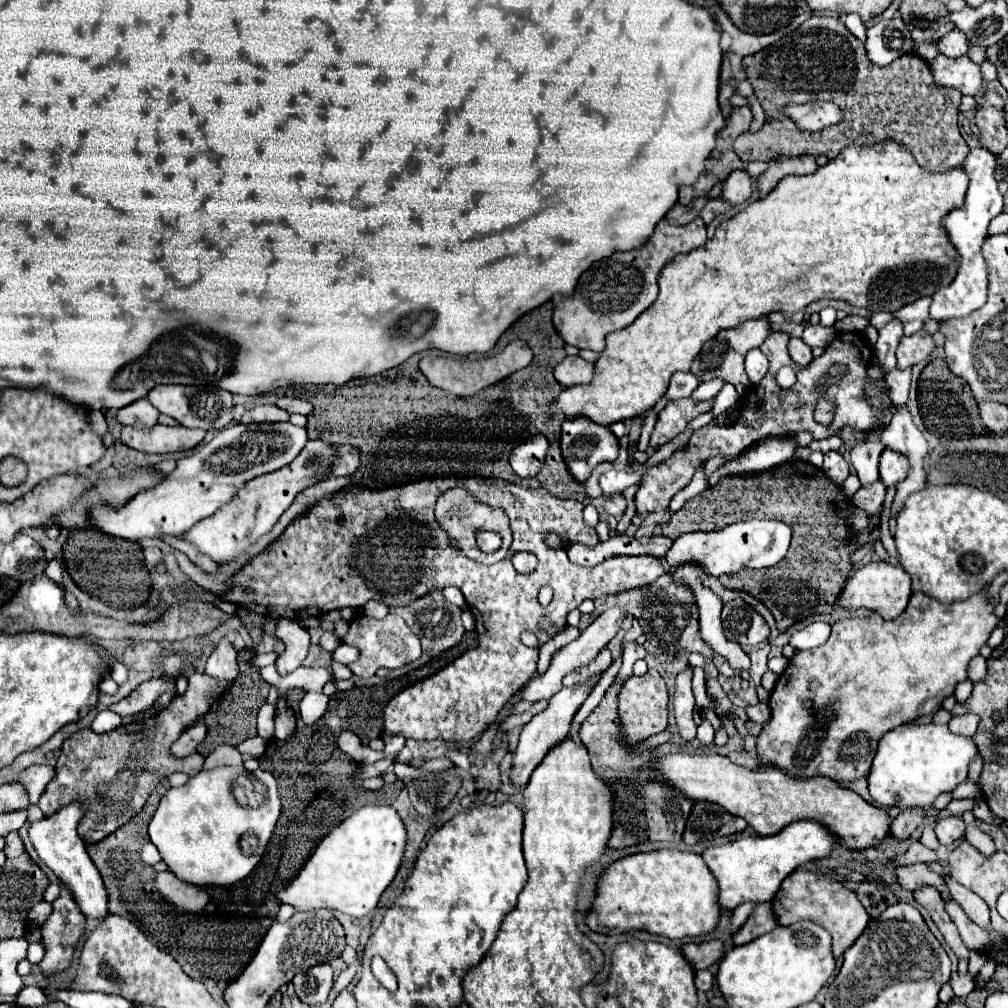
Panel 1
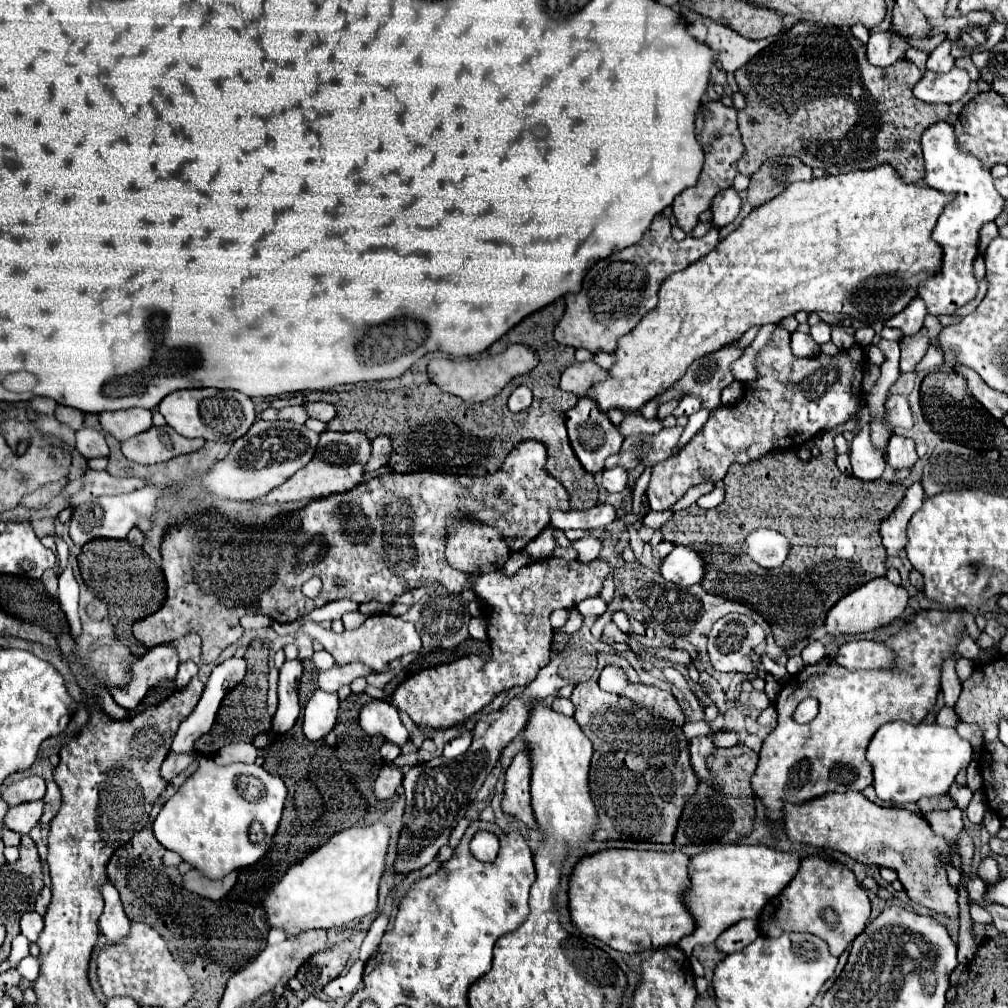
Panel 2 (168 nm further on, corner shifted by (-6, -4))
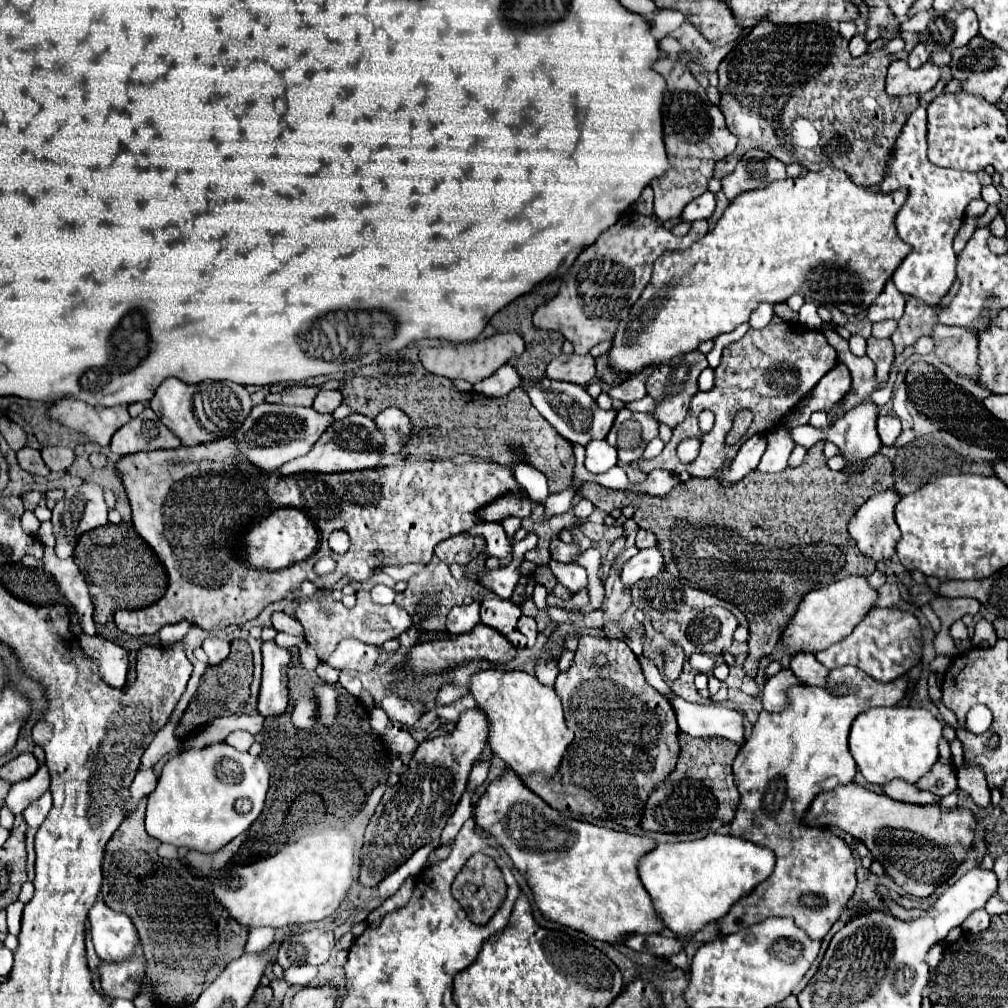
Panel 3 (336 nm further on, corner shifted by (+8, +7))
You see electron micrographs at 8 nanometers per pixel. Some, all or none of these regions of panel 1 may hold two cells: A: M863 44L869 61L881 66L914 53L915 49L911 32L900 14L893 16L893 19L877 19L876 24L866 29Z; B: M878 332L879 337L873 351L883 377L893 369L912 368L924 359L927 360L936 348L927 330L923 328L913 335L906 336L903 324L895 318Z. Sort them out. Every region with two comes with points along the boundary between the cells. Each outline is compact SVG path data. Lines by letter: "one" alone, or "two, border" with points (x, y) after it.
A: one
B: two, border (904, 334), (900, 337), (895, 349), (896, 367)

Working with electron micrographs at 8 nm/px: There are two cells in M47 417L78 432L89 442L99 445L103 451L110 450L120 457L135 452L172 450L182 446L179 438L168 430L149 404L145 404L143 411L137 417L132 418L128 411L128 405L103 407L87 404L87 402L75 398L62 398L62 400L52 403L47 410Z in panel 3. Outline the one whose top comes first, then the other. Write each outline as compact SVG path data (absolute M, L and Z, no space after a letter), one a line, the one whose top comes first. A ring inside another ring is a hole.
M75 398L56 400L47 410L47 417L78 432L103 451L109 450L115 431L132 419L128 405L103 407Z
M149 404L137 417L118 428L111 437L109 450L120 457L141 451L172 450L182 446Z

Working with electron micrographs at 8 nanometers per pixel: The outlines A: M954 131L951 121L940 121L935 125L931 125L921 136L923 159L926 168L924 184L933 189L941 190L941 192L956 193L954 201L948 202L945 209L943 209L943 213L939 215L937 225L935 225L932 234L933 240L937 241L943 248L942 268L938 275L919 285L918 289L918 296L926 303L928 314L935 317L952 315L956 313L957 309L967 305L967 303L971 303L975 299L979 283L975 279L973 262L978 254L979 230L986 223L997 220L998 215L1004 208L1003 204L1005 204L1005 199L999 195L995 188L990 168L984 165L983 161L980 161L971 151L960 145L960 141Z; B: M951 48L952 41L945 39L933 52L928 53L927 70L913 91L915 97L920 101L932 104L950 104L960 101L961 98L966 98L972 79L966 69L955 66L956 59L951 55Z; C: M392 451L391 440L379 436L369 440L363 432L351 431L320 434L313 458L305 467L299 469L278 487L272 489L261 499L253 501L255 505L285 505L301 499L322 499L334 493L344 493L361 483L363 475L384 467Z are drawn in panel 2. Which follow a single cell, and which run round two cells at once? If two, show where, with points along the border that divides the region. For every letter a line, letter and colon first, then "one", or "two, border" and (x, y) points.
A: one
B: two, border (954, 66), (944, 72), (927, 70)
C: two, border (371, 440), (370, 452), (363, 466), (364, 473)

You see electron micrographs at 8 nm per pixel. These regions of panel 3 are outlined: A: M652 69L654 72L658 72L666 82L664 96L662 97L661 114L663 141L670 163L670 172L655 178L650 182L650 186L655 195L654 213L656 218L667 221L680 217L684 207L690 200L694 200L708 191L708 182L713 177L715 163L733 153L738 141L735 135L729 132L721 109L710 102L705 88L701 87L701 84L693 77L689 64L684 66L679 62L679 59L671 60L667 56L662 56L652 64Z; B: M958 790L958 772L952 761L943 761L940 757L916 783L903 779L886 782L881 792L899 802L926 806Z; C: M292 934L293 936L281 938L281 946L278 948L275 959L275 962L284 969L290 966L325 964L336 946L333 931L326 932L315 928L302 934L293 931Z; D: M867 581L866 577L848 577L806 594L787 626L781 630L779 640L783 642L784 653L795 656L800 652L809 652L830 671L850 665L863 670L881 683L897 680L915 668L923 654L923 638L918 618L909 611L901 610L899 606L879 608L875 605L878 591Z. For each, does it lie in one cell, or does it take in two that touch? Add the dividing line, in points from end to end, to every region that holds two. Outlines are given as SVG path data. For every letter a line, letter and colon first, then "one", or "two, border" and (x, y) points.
A: one
B: two, border (915, 784), (921, 789), (927, 789), (939, 799)
C: one
D: two, border (875, 605), (845, 637), (814, 654)

